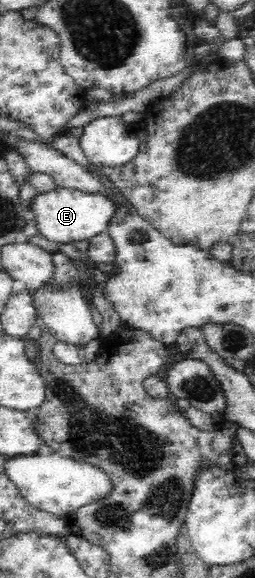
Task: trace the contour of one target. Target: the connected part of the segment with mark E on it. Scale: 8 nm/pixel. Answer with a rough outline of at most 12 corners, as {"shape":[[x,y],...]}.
{"shape":[[102,190],[37,194],[38,233],[72,243],[107,232],[119,203]]}

